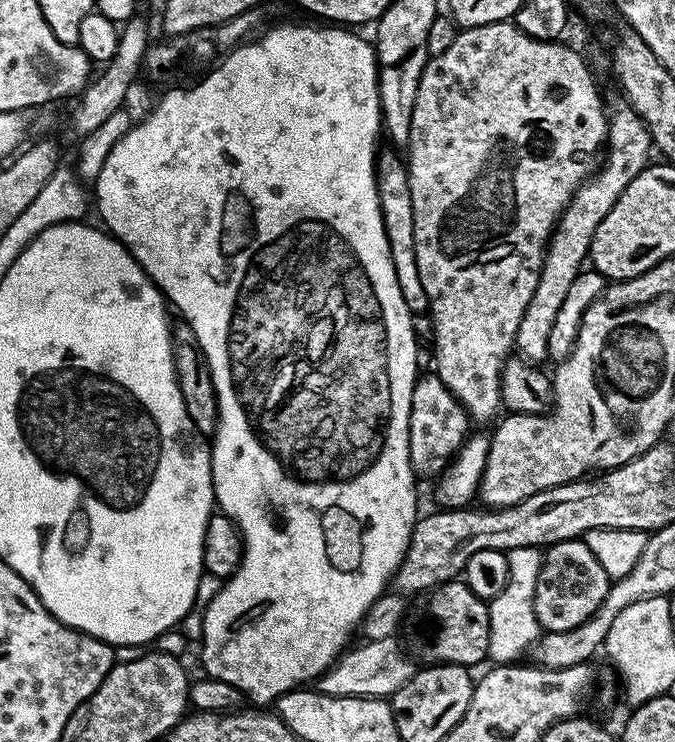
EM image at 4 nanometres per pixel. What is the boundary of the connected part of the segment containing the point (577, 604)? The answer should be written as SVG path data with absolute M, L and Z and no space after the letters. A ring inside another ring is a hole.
M583 539L567 540L551 545L543 553L538 570L538 586L534 586L534 614L544 632L574 630L582 626L602 606L610 581L602 562L590 554Z

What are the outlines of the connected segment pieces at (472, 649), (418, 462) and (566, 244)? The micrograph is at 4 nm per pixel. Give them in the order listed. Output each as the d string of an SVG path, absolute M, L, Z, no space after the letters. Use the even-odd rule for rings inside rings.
M462 580L440 585L426 599L426 603L422 598L417 599L420 601L409 607L401 623L400 634L408 654L426 666L437 663L473 666L484 662L489 646L487 603L478 599Z
M435 374L429 376L421 375L416 381L412 391L410 402L410 418L408 419L408 441L410 442L410 466L417 477L432 476L439 477L440 473L452 463L453 456L459 452L466 437L469 435L470 417L464 407L454 398L454 394L441 382L440 377Z
M621 106L615 113L611 113L608 122L608 143L606 145L606 159L597 167L596 171L580 185L572 196L572 201L564 208L552 237L548 239L548 248L544 251L544 265L538 274L538 286L534 286L534 298L530 298L530 306L526 306L526 314L522 314L522 322L518 322L515 351L529 362L542 362L548 360L548 347L550 346L550 329L554 326L558 310L574 278L585 267L592 251L594 230L610 214L614 202L638 178L643 168L650 163L648 151L653 151L652 135L644 125L644 120L634 109ZM608 156L608 161L607 160ZM520 351L520 352L519 352Z

